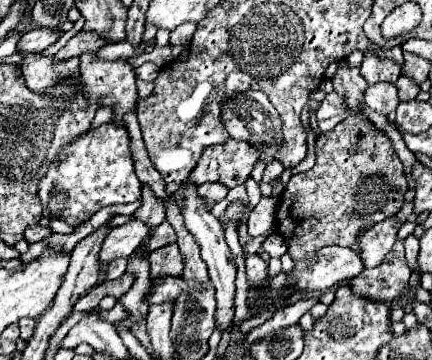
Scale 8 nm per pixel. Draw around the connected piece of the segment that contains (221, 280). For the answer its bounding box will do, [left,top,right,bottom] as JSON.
[183,180,237,332]

